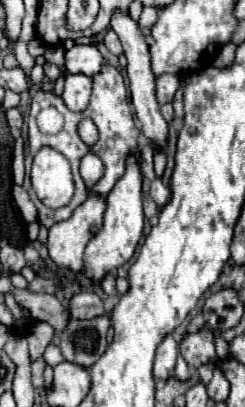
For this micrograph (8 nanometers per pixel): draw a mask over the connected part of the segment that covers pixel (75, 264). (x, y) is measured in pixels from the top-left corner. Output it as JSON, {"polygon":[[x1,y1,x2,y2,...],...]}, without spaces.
{"polygon":[[89,190,87,200,73,210,71,218,57,222,49,228,49,256,59,268,69,268,71,272,83,270,85,246,101,228,105,208,105,196,93,194]]}

